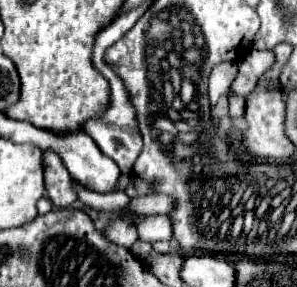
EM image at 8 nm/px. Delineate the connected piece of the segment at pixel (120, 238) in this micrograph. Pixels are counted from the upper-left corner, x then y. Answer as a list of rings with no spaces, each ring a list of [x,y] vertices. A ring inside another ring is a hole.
[[[124,219],[110,221],[110,225],[108,225],[108,229],[106,229],[104,235],[106,235],[112,243],[122,245],[122,247],[126,247],[126,249],[130,249],[130,245],[138,239],[136,229],[134,229],[128,221],[124,221]]]

